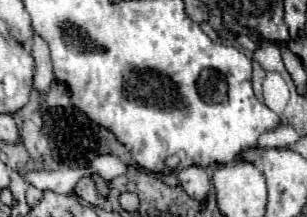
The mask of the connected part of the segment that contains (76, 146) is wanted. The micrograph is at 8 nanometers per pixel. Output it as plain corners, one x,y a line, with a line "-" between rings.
48,108
44,112
44,136
50,144
50,150
52,150
52,156
58,164
62,166
72,166
72,168
78,168
82,166
84,162
90,162
94,156
98,154
114,154
118,158
122,158
126,164
132,164
132,158
130,158
130,152
116,140
116,136
102,128
102,126
96,126
86,114
82,114
80,110
76,108

